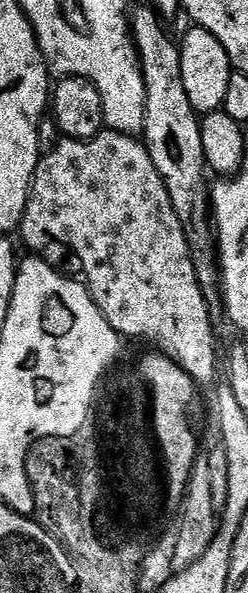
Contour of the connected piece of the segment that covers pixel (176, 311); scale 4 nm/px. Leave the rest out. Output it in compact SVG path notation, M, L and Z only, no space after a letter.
M109 130L99 132L91 140L59 139L58 145L39 159L34 171L26 212L22 215L21 236L31 253L46 258L61 254L62 248L58 244L74 251L90 297L119 336L139 336L159 344L162 347L159 349L199 385L210 384L217 376L219 378L218 344L210 325L210 308L196 278L190 240L172 206L166 181L156 170L141 139Z

